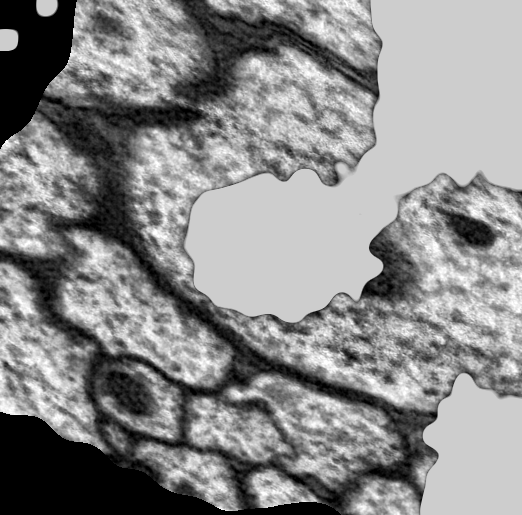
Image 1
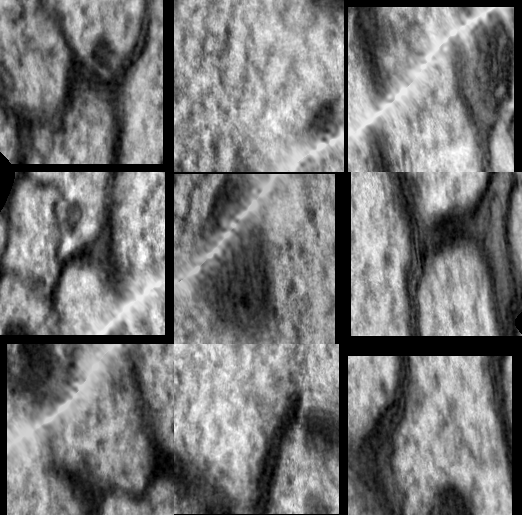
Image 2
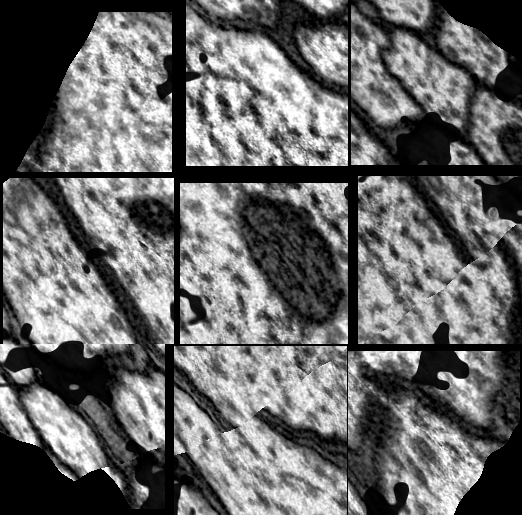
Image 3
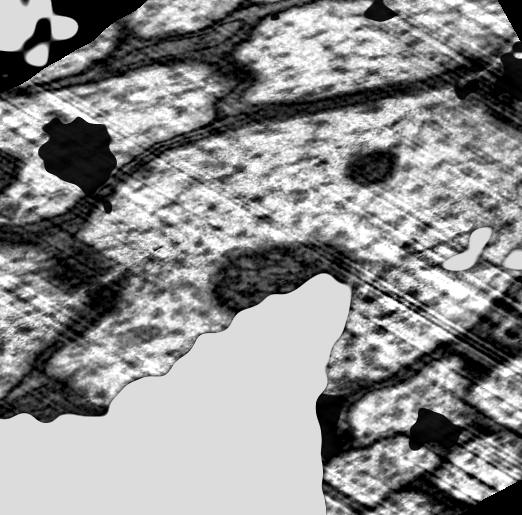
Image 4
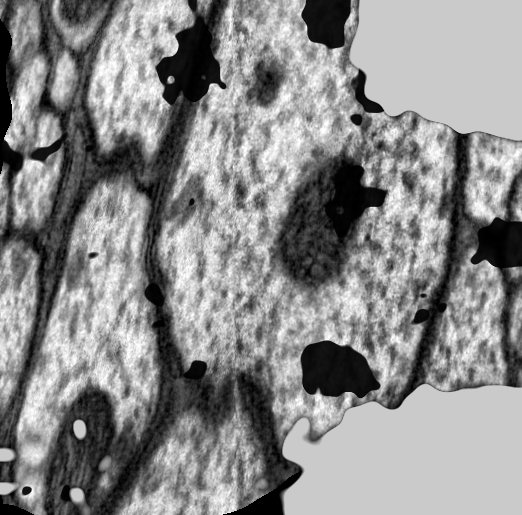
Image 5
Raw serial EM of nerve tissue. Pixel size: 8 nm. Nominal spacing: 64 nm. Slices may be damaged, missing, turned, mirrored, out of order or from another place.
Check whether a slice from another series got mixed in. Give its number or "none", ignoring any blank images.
none

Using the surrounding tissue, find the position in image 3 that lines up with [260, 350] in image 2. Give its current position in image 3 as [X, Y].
[331, 334]

